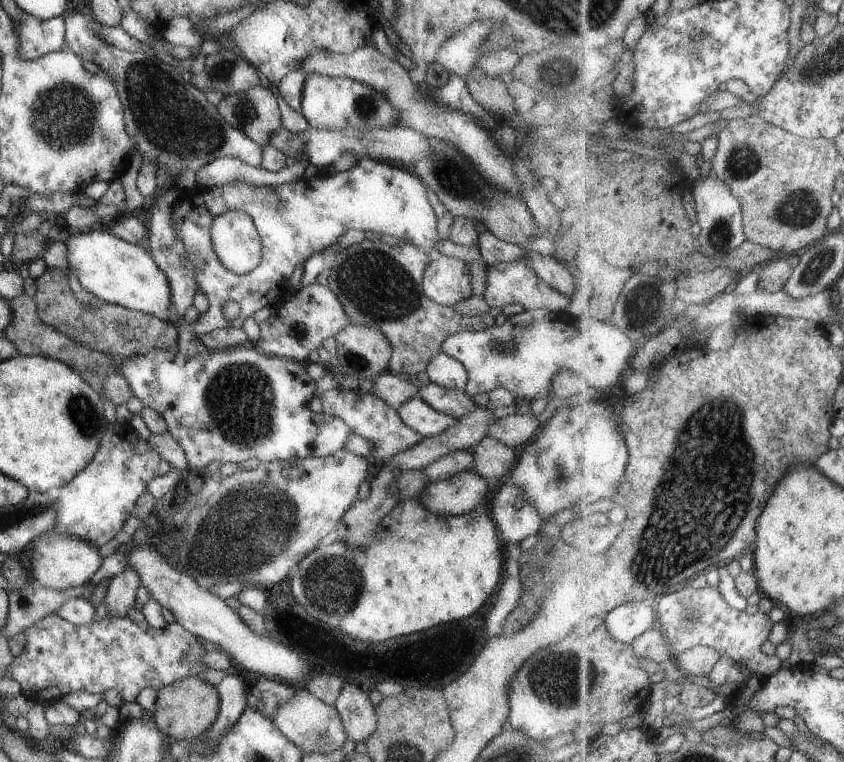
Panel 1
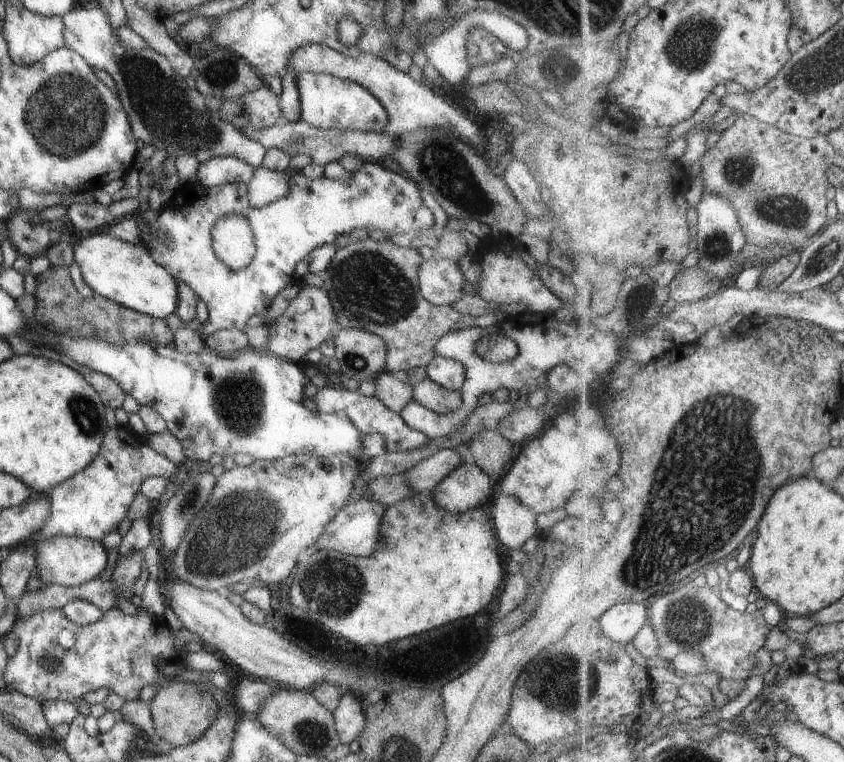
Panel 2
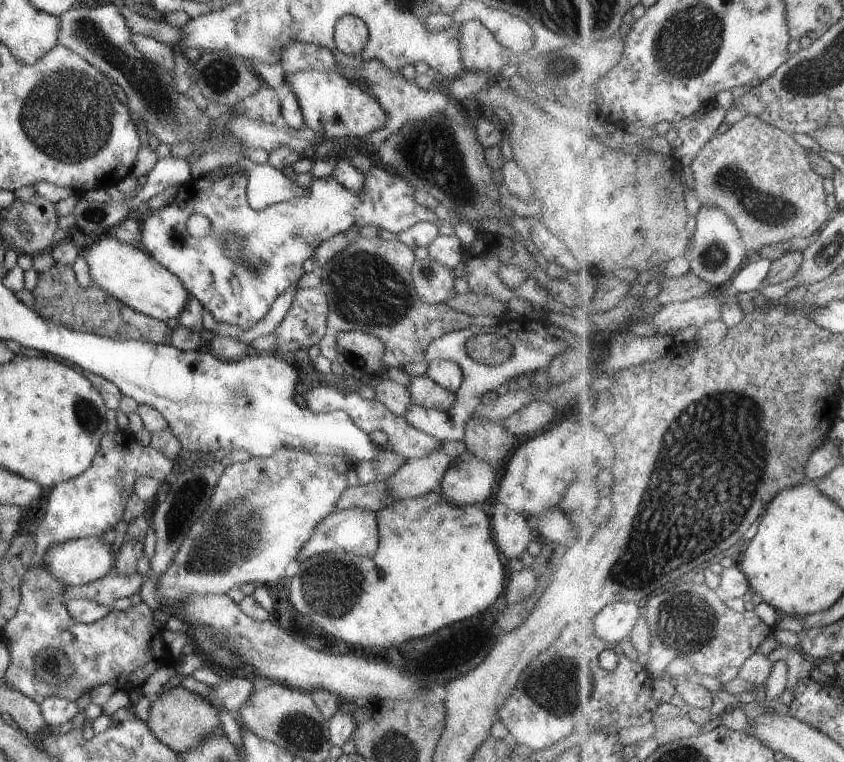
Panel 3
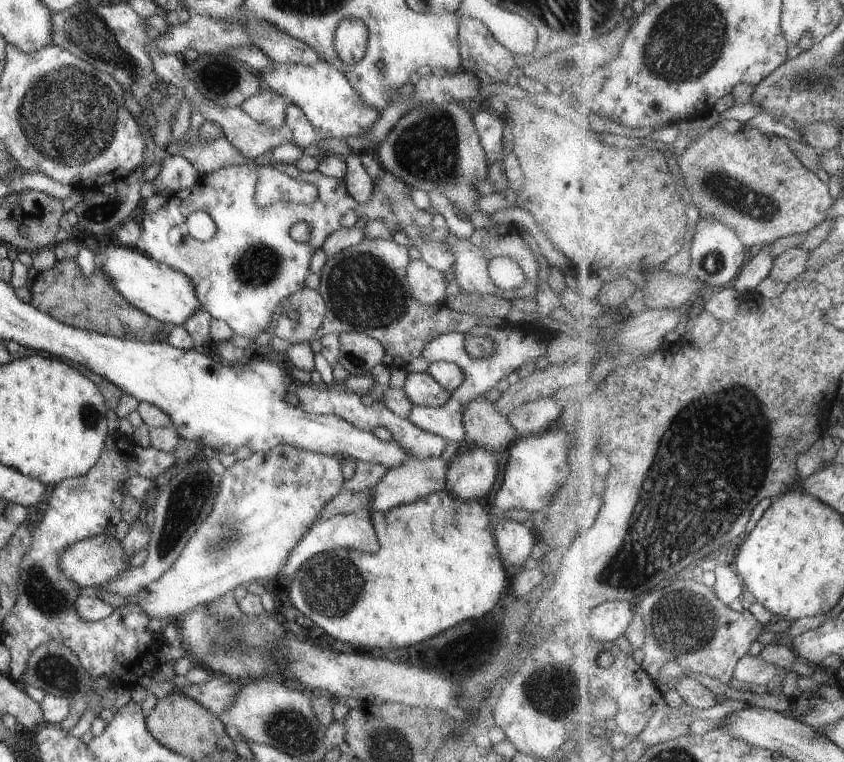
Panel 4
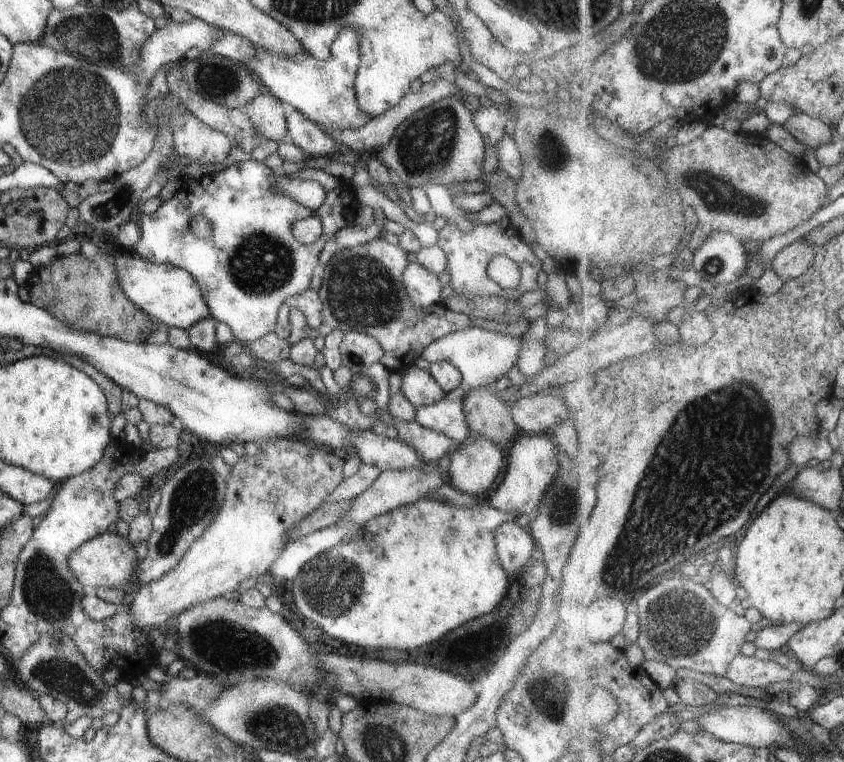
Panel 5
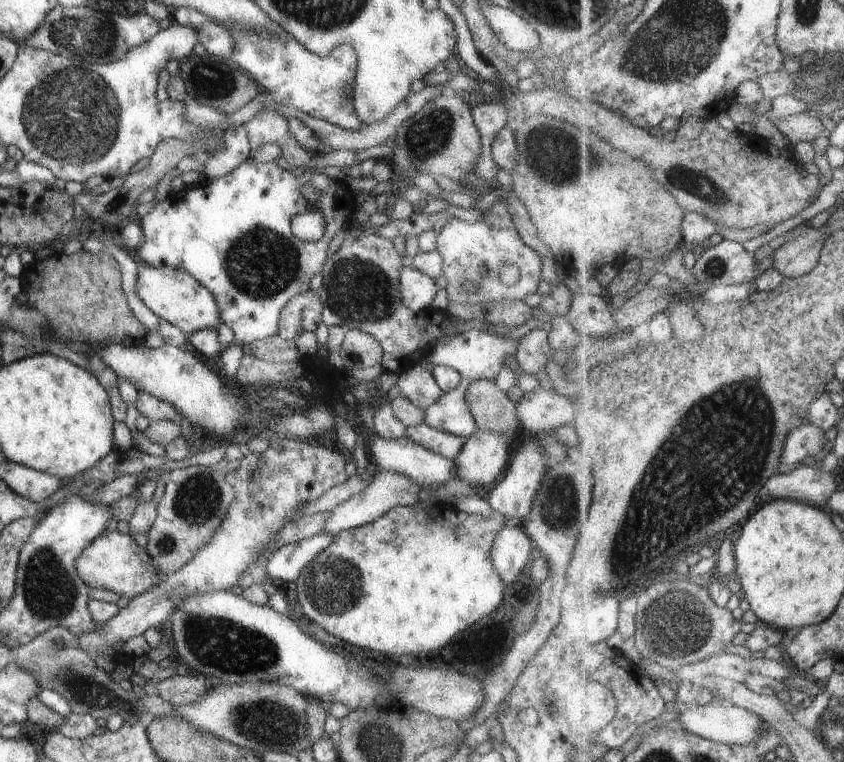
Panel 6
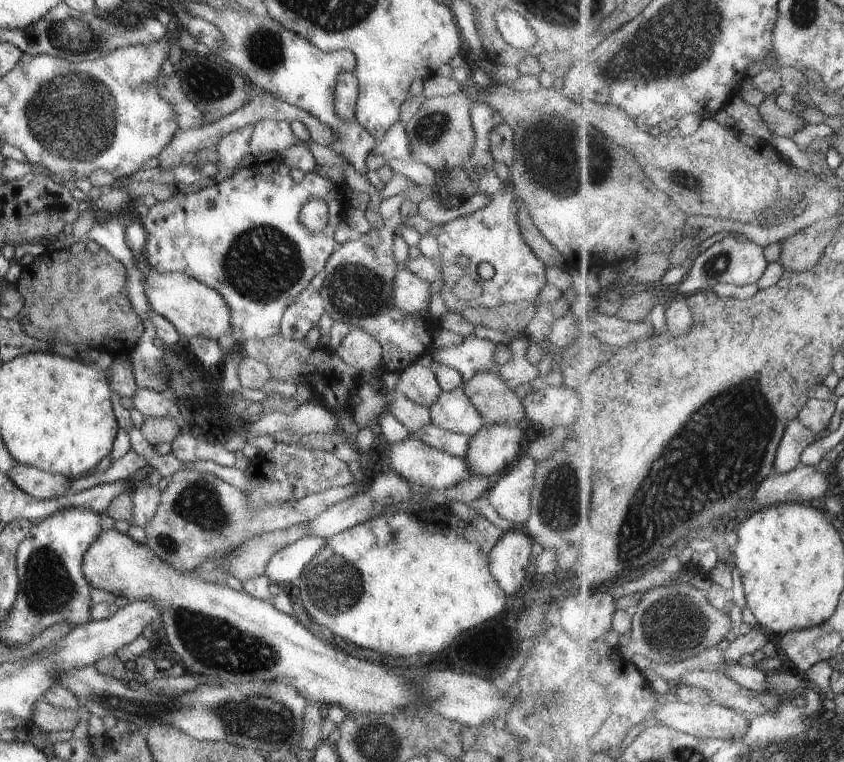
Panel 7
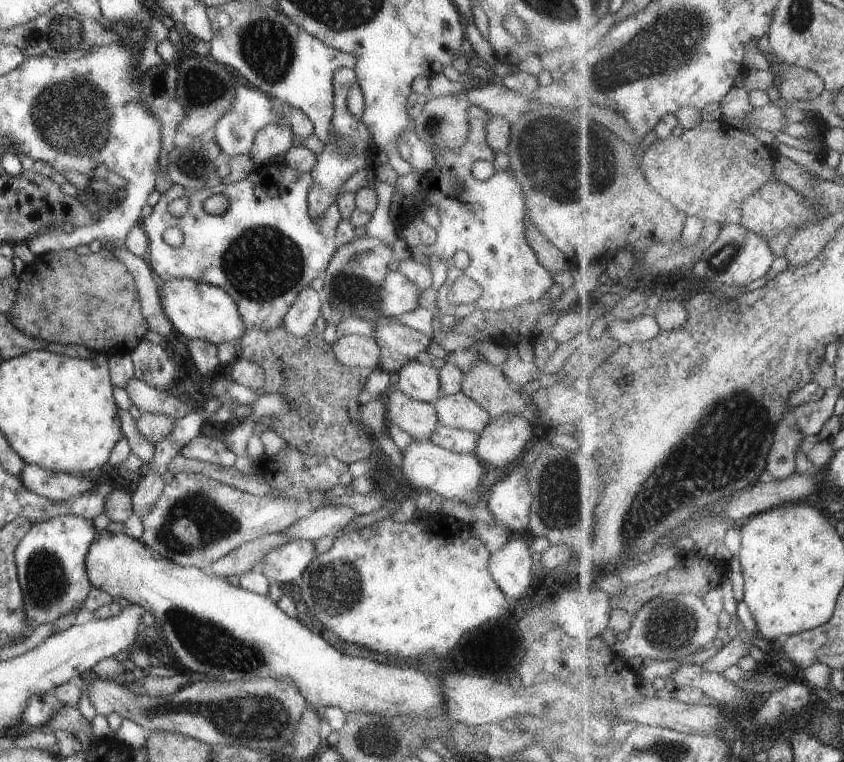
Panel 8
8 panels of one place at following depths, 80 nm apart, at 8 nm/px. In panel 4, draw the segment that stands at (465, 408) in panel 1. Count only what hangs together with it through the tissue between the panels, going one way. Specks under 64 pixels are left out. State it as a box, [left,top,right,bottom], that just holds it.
[401,372,450,407]

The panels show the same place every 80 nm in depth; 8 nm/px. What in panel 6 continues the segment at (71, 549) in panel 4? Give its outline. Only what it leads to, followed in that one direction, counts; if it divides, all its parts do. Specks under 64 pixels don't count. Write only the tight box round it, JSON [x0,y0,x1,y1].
[73,531,163,599]

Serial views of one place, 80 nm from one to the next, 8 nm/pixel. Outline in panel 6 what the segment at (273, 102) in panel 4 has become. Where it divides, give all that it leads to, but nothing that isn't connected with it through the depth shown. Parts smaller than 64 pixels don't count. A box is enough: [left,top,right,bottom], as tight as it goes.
[244,107,290,148]

